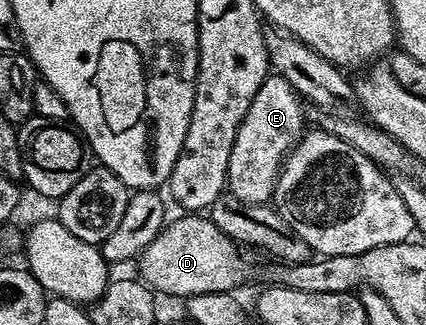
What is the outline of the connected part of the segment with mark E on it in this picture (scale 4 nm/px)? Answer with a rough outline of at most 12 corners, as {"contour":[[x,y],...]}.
{"contour":[[270,73],[238,125],[228,191],[268,203],[305,108]]}

